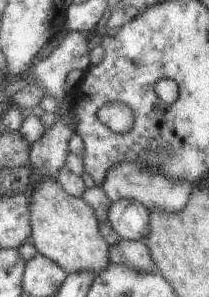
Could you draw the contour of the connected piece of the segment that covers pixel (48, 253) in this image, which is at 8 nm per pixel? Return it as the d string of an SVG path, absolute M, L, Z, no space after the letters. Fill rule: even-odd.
M43 178L43 181L35 184L29 204L32 228L29 242L39 254L59 264L67 274L93 272L96 277L111 264L109 245L99 230L96 212L82 196L67 194L56 178Z

